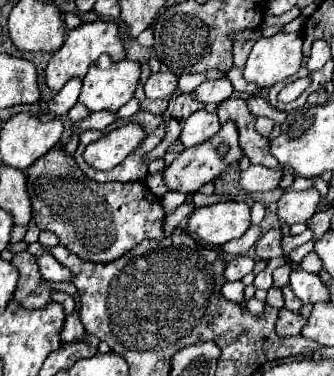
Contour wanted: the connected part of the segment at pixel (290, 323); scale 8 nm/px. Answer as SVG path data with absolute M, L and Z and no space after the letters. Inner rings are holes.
M281 309L275 331L279 337L293 337L293 335L301 333L303 325L305 325L305 319L299 313L293 313L289 309Z

